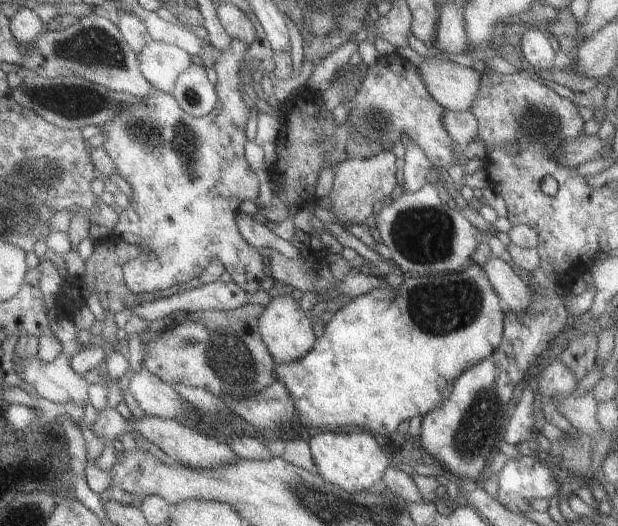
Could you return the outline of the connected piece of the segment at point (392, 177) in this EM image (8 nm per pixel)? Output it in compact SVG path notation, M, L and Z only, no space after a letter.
M389 149L366 159L351 158L334 164L334 182L327 198L331 200L328 210L335 214L335 222L343 226L347 223L363 224L398 185L395 164L395 156Z

